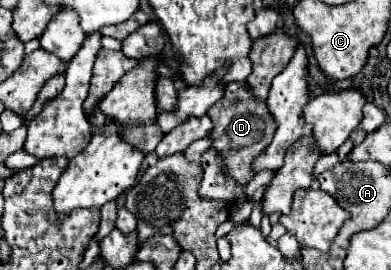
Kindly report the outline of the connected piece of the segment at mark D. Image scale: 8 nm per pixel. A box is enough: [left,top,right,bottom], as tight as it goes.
[207,82,275,186]

